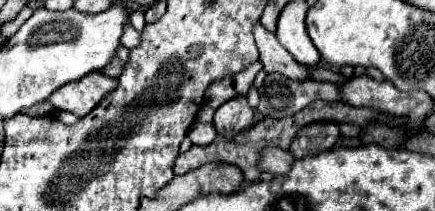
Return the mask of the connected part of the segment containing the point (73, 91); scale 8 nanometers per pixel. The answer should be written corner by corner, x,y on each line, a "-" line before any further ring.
91,73
91,77
83,77
83,81
71,81
71,85
63,85
63,89
59,89
59,93
51,93
47,101
59,111
85,117
103,99
103,95
115,87
117,79
111,79
103,73

